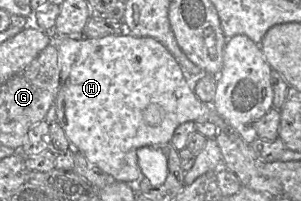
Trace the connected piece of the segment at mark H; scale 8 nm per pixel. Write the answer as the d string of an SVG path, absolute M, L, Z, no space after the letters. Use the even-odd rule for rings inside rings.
M128 32L81 39L51 34L60 63L60 85L55 100L57 122L71 146L116 181L140 182L144 176L138 166L137 149L144 146L164 147L171 142L175 129L184 122L212 119L215 110L198 99L181 65L158 40L134 36ZM150 104L160 106L162 121L156 126L150 126L144 121L144 111Z

